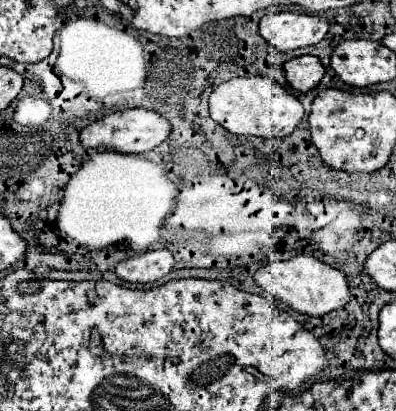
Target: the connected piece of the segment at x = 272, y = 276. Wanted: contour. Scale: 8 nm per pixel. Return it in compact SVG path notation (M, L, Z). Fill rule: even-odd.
M298 255L288 261L270 261L268 265L260 267L254 275L254 281L264 287L268 293L272 293L276 299L282 303L290 305L292 309L306 313L306 315L326 315L338 307L344 307L350 301L350 291L348 291L348 281L346 275L316 257L308 255Z

